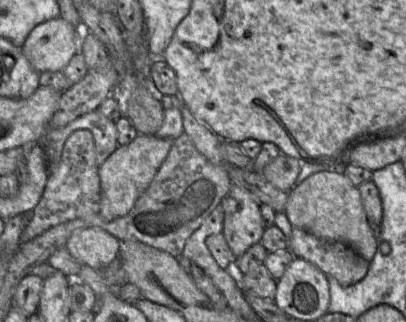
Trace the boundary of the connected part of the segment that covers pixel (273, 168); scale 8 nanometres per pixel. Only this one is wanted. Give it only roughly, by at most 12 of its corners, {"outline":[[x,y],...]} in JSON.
{"outline":[[281,153],[261,176],[288,193],[296,186],[300,160]]}

